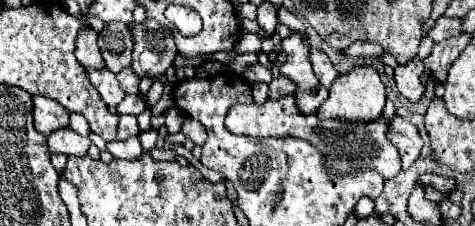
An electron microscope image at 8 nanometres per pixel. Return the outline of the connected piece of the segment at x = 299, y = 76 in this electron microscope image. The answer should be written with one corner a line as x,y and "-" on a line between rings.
293,31
289,37
283,39
281,49
285,53
285,61
279,65
279,73
283,77
295,81
297,109
303,115
311,115
327,99
329,91
323,85
319,85
319,79
315,77
315,73
311,69
309,47
303,43
303,39
297,31

